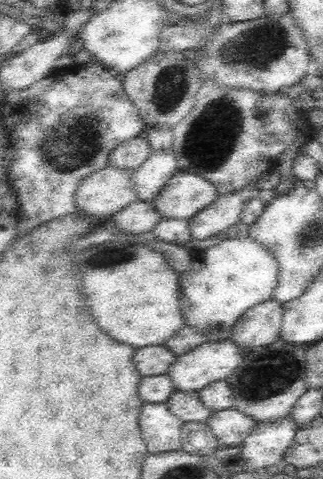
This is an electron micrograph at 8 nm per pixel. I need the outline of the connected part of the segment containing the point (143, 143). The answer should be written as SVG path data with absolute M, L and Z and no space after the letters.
M145 136L135 137L128 142L121 143L108 158L108 165L123 171L135 170L140 167L151 155L151 147Z

